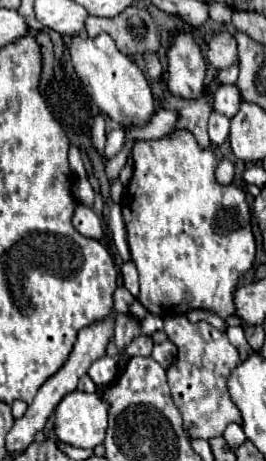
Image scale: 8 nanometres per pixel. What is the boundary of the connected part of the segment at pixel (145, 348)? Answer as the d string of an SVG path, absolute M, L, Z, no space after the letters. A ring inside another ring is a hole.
M140 335L140 337L136 337L136 339L119 354L119 362L138 355L148 357L148 355L152 353L152 347L154 347L152 339L146 337L146 335Z

